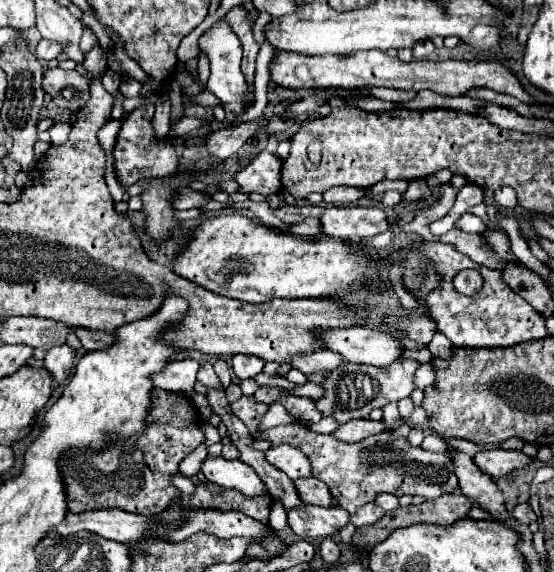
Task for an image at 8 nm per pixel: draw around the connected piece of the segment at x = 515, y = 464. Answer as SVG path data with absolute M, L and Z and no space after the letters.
M504 449L480 451L472 457L472 461L474 465L478 465L478 469L482 469L486 475L494 479L500 479L512 473L514 469L528 467L534 463L534 459L530 455L524 455L522 451L504 451Z

